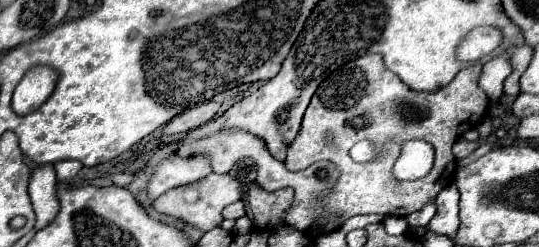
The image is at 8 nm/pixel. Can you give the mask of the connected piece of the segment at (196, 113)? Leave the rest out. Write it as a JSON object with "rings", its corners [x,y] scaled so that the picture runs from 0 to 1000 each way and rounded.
{"rings":[[[386,405],[375,421],[364,421],[360,437],[330,462],[327,478],[315,486],[315,502],[304,518],[304,543],[341,543],[349,526],[360,526],[386,486],[393,486],[408,445],[408,421],[401,405]]]}

